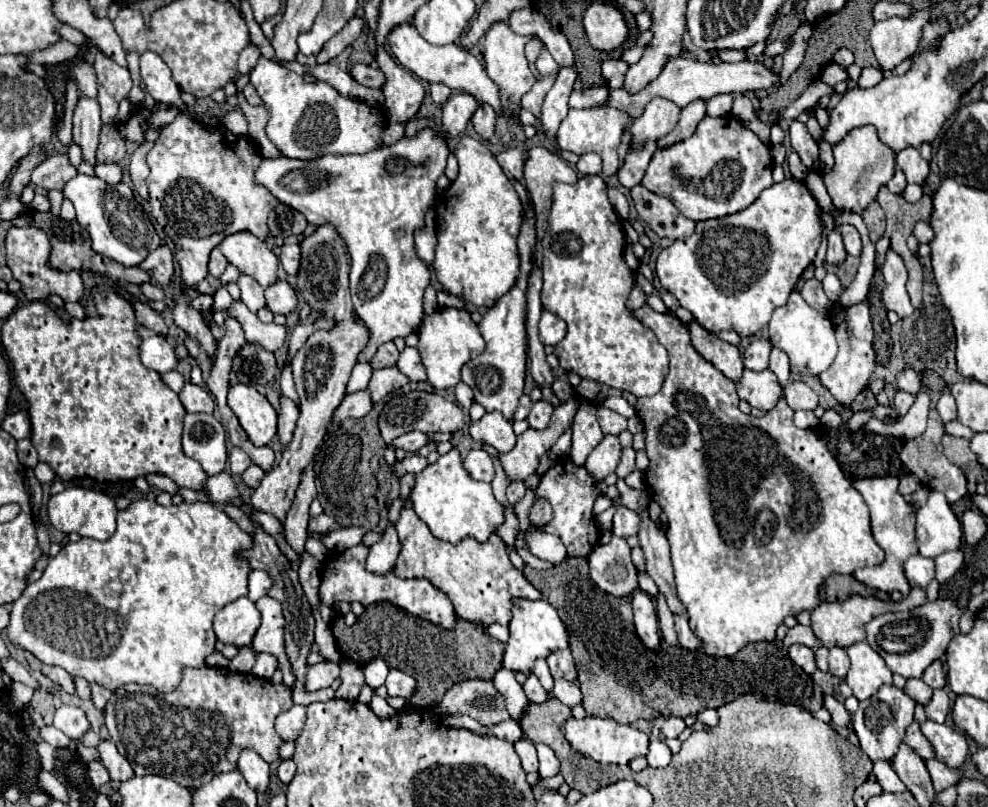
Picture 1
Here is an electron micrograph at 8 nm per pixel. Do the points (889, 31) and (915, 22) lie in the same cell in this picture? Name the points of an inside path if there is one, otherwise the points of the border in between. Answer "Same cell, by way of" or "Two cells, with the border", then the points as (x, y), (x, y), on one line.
Same cell, by way of (899, 31)

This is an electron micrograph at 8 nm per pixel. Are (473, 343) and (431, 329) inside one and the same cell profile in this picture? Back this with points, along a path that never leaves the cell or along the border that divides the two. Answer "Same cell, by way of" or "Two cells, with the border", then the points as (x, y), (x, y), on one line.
Same cell, by way of (452, 332)

